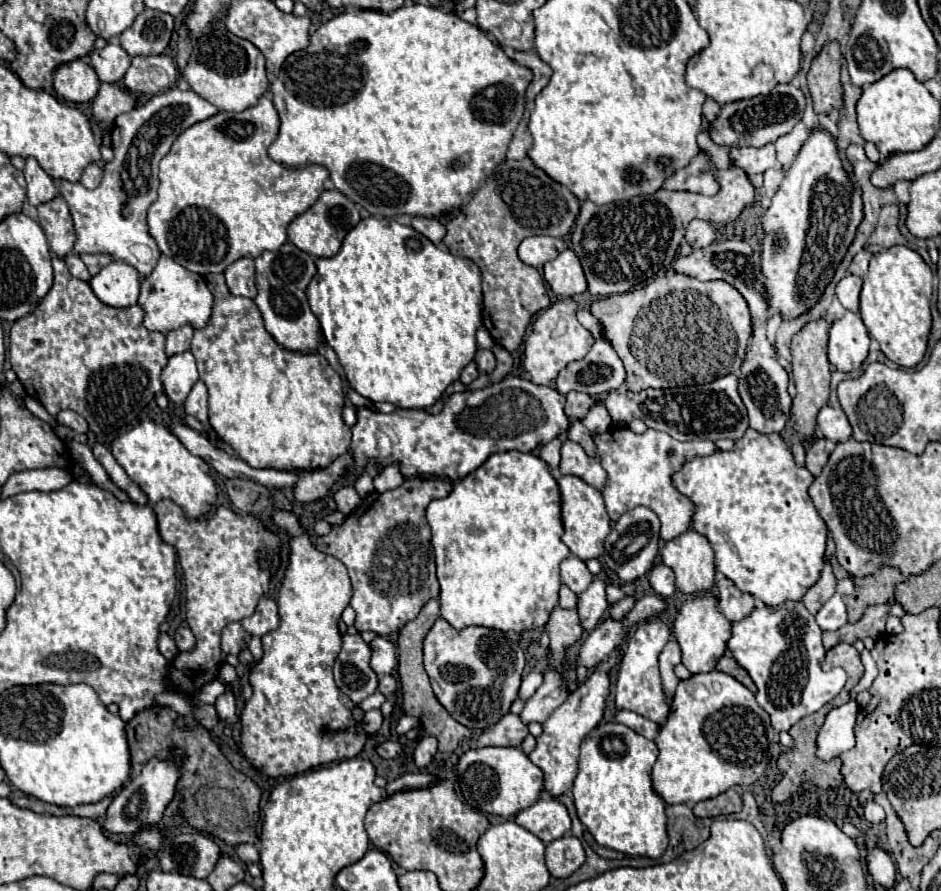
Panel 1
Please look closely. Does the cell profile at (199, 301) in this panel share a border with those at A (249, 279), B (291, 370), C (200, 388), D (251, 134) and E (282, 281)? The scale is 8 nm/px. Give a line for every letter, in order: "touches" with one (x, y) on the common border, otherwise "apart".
A: apart
B: touches (211, 304)
C: apart
D: touches (183, 265)
E: apart

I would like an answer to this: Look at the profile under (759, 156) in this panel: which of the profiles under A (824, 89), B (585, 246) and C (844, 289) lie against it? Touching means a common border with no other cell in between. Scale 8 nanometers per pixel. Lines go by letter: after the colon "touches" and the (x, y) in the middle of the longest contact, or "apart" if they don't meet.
A: apart
B: touches (741, 169)
C: apart

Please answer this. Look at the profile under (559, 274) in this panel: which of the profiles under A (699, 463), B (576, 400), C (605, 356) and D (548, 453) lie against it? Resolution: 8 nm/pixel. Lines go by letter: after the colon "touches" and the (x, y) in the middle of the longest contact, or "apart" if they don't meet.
A: apart
B: apart
C: apart
D: apart

